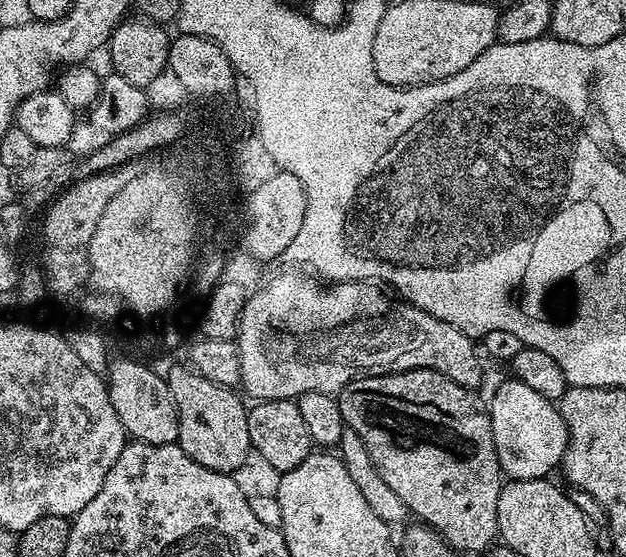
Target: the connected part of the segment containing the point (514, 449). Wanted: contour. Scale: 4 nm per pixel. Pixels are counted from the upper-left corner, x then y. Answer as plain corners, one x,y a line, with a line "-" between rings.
508,379
496,387
491,405
489,401
489,412
499,466
510,480
546,478
550,469
558,470
562,466
567,450
567,428
556,402
537,395
537,391
525,387
525,383

